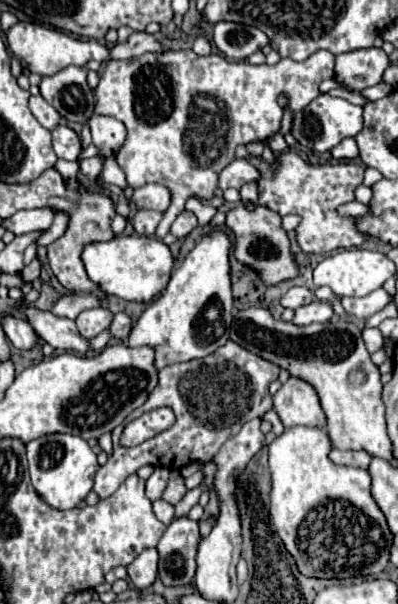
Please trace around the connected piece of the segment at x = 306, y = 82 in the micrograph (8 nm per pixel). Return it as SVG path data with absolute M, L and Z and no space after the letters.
M190 49L162 53L146 53L130 61L108 61L96 87L96 113L112 115L120 119L128 129L128 139L120 147L116 161L124 169L128 185L132 189L144 183L162 183L172 191L172 205L164 213L156 229L156 237L166 237L172 221L182 213L190 195L200 199L212 199L218 187L218 171L234 159L234 149L240 143L264 141L278 133L284 109L278 105L278 97L288 97L288 103L302 103L302 109L314 101L320 91L318 85L324 79L334 77L336 57L330 51L316 51L306 61L280 59L276 65L250 65L230 63L222 55L200 57Z

